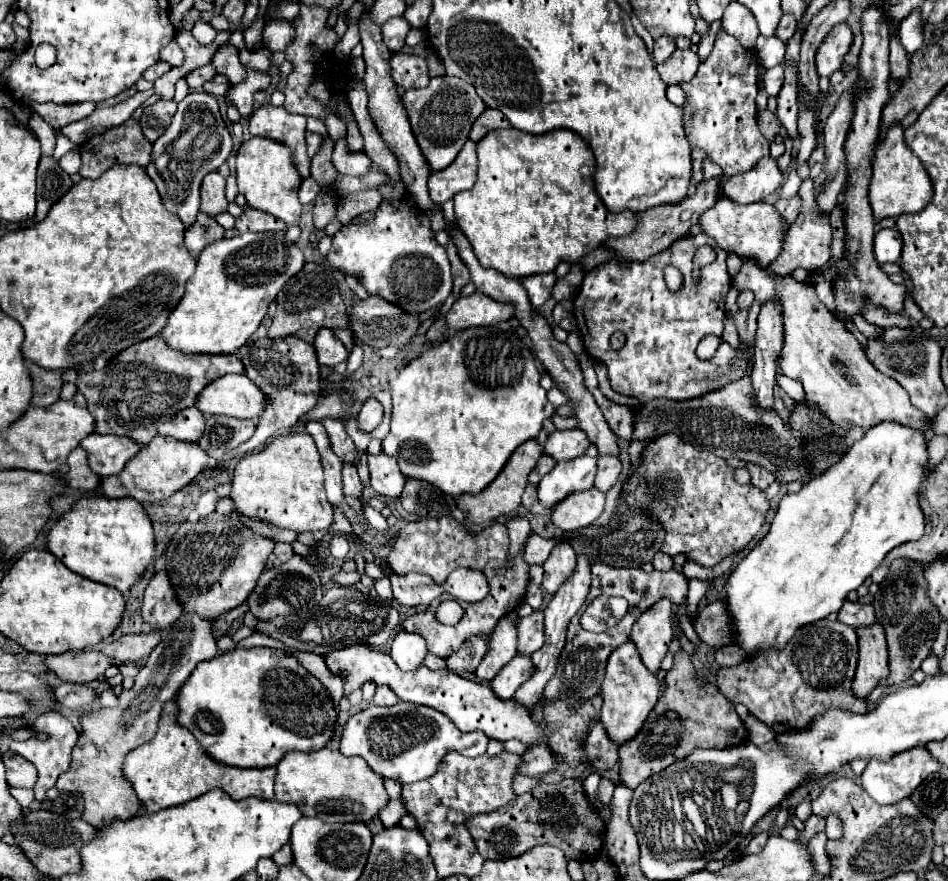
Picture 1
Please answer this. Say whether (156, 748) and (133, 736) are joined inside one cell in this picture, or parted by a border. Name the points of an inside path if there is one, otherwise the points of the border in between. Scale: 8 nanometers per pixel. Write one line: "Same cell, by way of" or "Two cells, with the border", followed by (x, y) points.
Two cells, with the border (126, 777), (123, 773), (126, 756), (132, 750), (138, 748), (138, 746), (146, 744), (146, 742), (154, 738), (158, 731), (158, 722), (163, 707)

